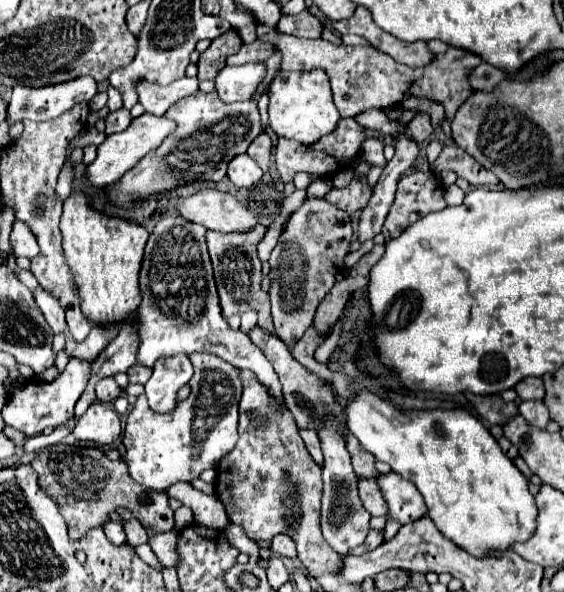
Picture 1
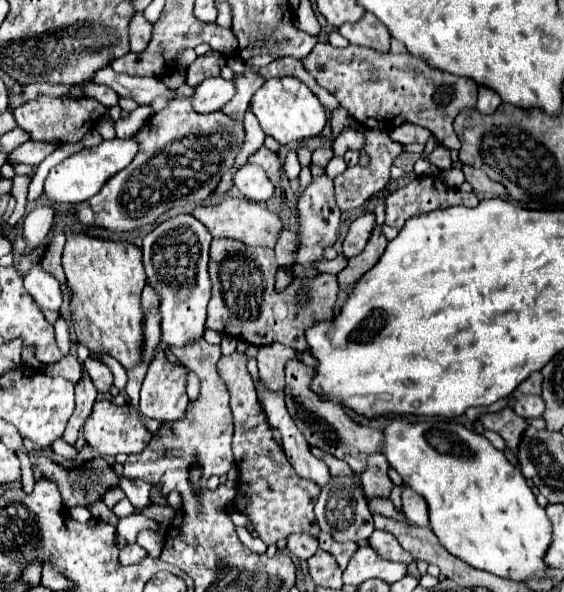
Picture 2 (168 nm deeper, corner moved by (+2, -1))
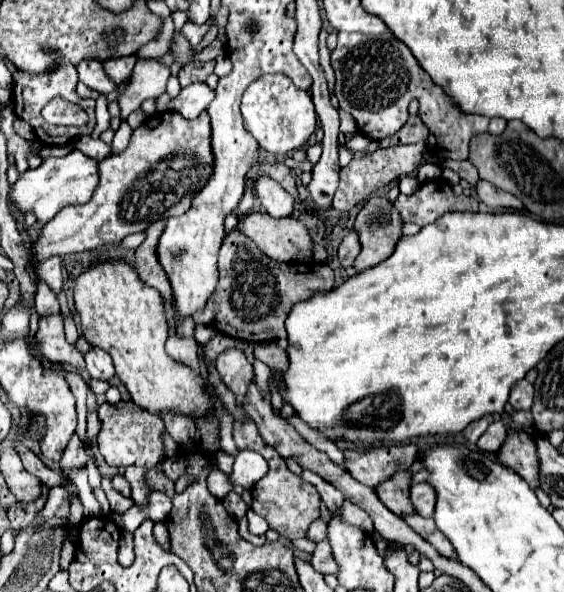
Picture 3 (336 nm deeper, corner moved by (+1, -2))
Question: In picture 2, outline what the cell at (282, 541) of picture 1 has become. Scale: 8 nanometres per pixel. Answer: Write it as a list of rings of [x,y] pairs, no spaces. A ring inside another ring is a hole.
[[[296,533],[288,537],[288,551],[292,551],[300,559],[310,559],[318,551],[318,539],[310,537],[310,533]]]

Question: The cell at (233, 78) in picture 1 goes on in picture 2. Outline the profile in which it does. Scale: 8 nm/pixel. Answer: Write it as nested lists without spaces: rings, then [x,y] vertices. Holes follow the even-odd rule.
[[[214,77],[194,87],[192,107],[196,113],[212,113],[222,109],[222,105],[228,103],[232,97],[234,97],[234,83],[222,77]]]

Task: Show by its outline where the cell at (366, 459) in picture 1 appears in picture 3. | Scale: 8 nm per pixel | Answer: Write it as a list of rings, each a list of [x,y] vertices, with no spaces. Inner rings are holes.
[[[397,472],[393,474],[389,480],[381,482],[375,492],[379,496],[379,500],[395,514],[403,516],[403,514],[411,514],[415,512],[409,504],[409,498],[407,498],[407,490],[409,490],[409,472]]]

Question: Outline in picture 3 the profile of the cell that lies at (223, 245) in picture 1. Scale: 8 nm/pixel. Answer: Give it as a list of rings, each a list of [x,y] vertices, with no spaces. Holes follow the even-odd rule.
[[[237,230],[229,232],[223,238],[217,268],[219,284],[215,288],[215,294],[213,298],[209,298],[205,310],[195,314],[193,320],[197,324],[205,324],[223,332],[225,336],[253,344],[287,340],[285,320],[291,308],[297,302],[309,300],[317,292],[329,292],[335,286],[333,270],[327,264],[275,262]]]

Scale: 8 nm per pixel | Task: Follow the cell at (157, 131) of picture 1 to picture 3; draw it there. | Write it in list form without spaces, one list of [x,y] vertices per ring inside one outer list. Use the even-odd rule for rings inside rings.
[[[71,150],[63,158],[47,158],[39,168],[27,170],[11,186],[11,200],[23,212],[33,210],[39,222],[49,222],[61,208],[71,204],[85,204],[91,200],[99,184],[99,160],[85,156],[81,150]]]

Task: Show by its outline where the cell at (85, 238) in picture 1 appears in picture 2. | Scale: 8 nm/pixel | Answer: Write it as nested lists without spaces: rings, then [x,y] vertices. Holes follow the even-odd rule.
[[[66,235],[66,247],[62,255],[62,267],[72,291],[72,323],[76,329],[78,343],[92,351],[110,353],[124,369],[132,369],[142,363],[142,305],[140,295],[146,285],[146,273],[142,267],[142,251],[132,243],[116,243],[96,239],[88,235]]]

